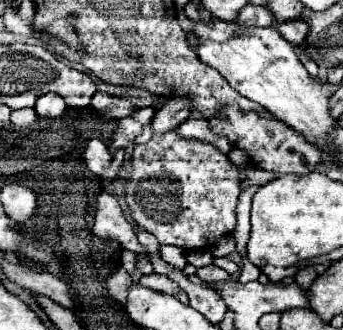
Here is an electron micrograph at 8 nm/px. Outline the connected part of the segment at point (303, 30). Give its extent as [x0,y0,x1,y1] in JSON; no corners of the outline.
[276,19,308,43]

